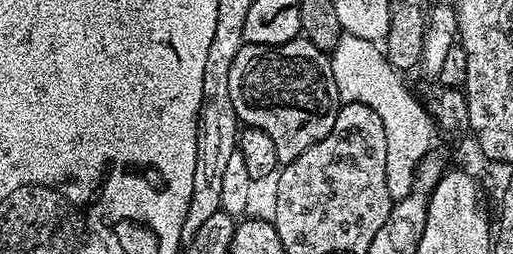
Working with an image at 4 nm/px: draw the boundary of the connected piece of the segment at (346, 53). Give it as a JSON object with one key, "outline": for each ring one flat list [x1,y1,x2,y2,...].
{"outline":[[349,35,349,47,337,48,341,51,341,81,347,81,337,87,349,87,349,95,365,95,362,104,368,107,381,103,379,121,385,123,387,133,387,193,395,201,407,197,413,192,421,160,434,150,434,120,426,111,426,104,409,92,398,70,387,65,386,52,378,44,364,43,363,37]]}

